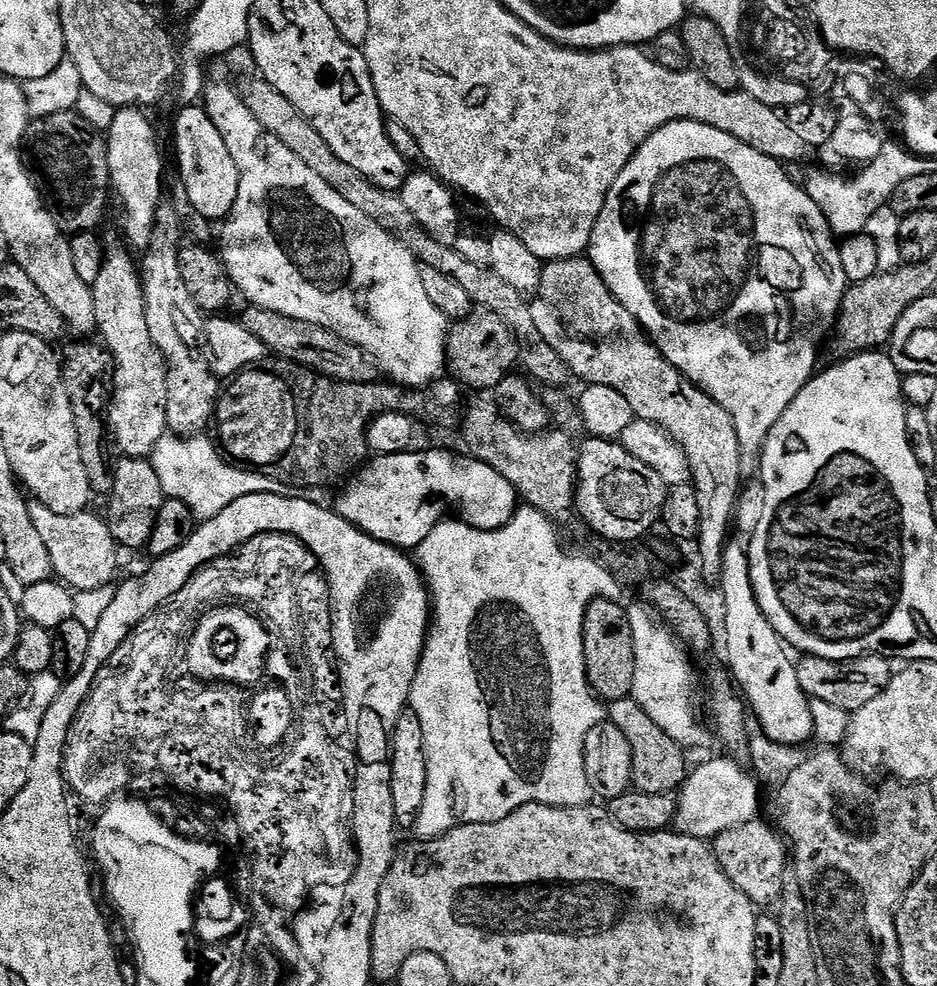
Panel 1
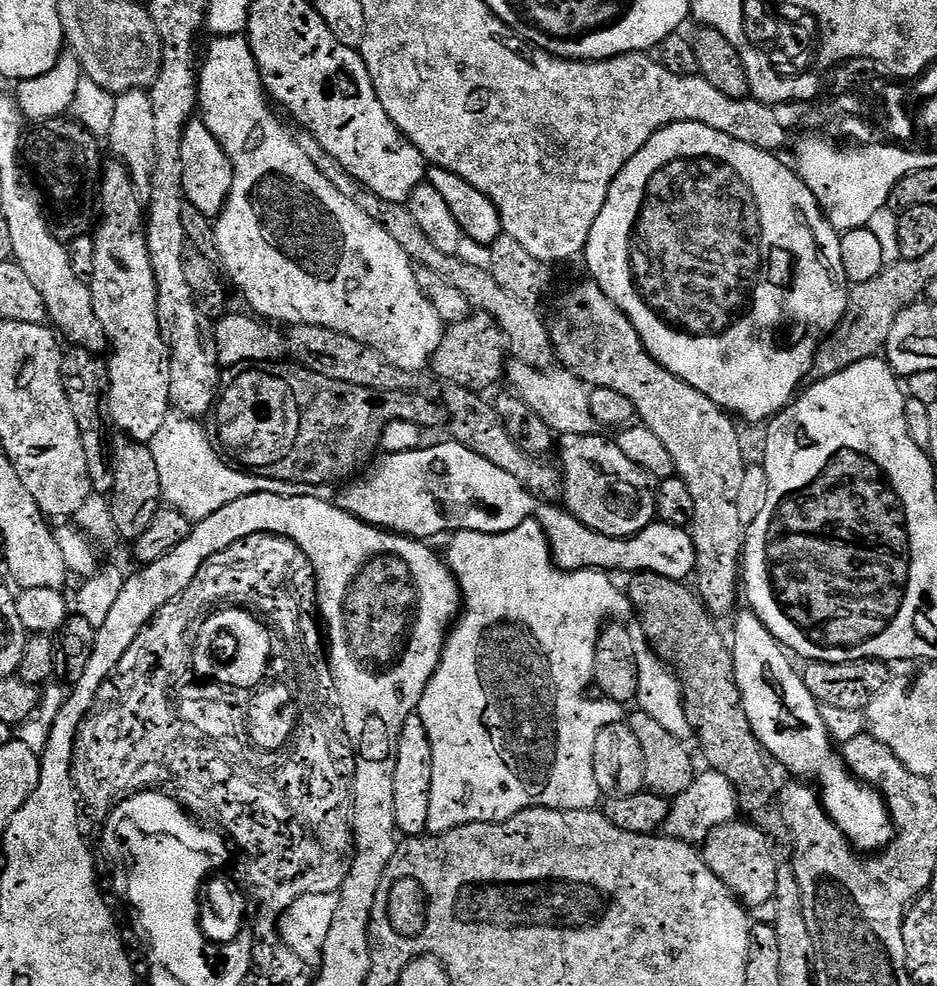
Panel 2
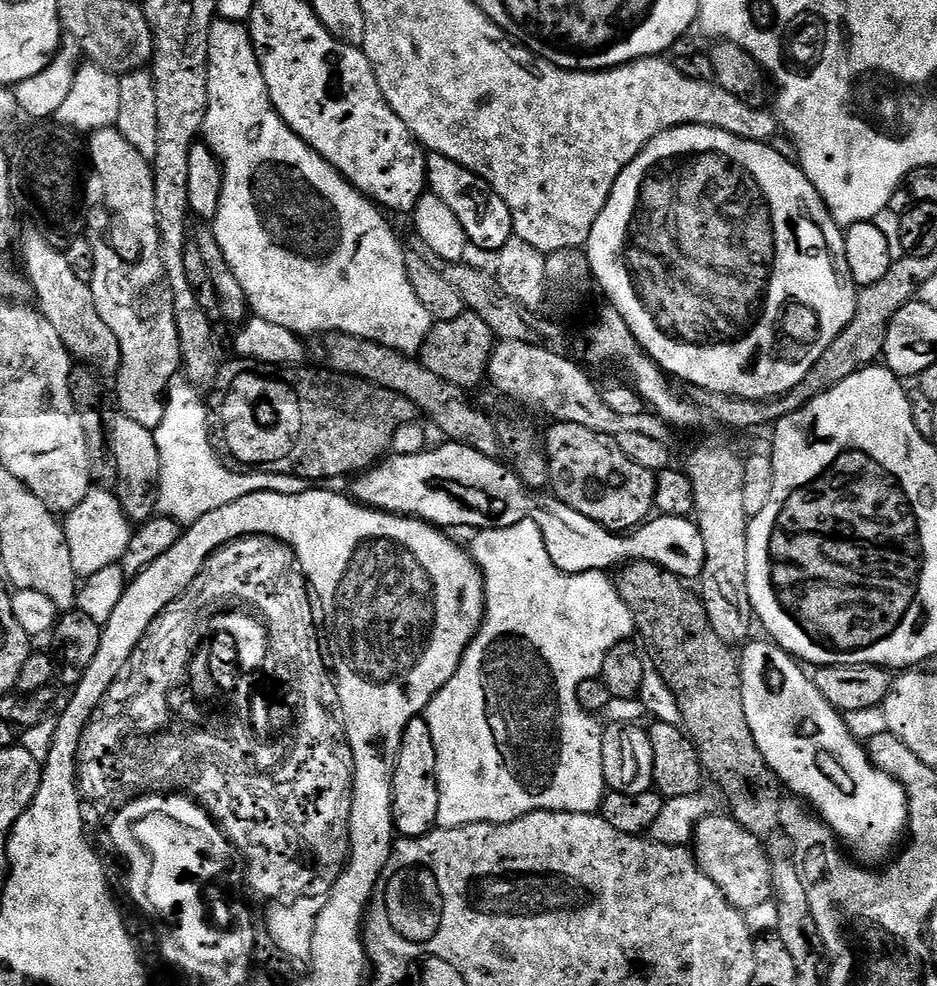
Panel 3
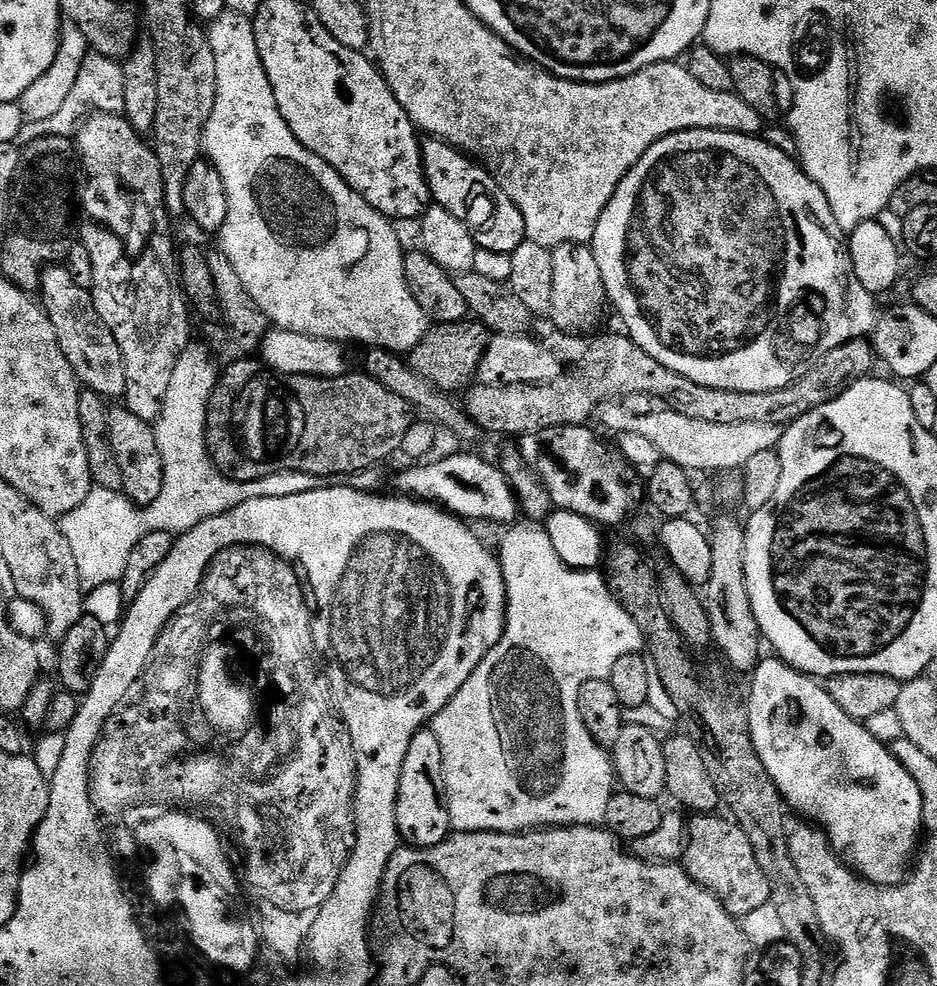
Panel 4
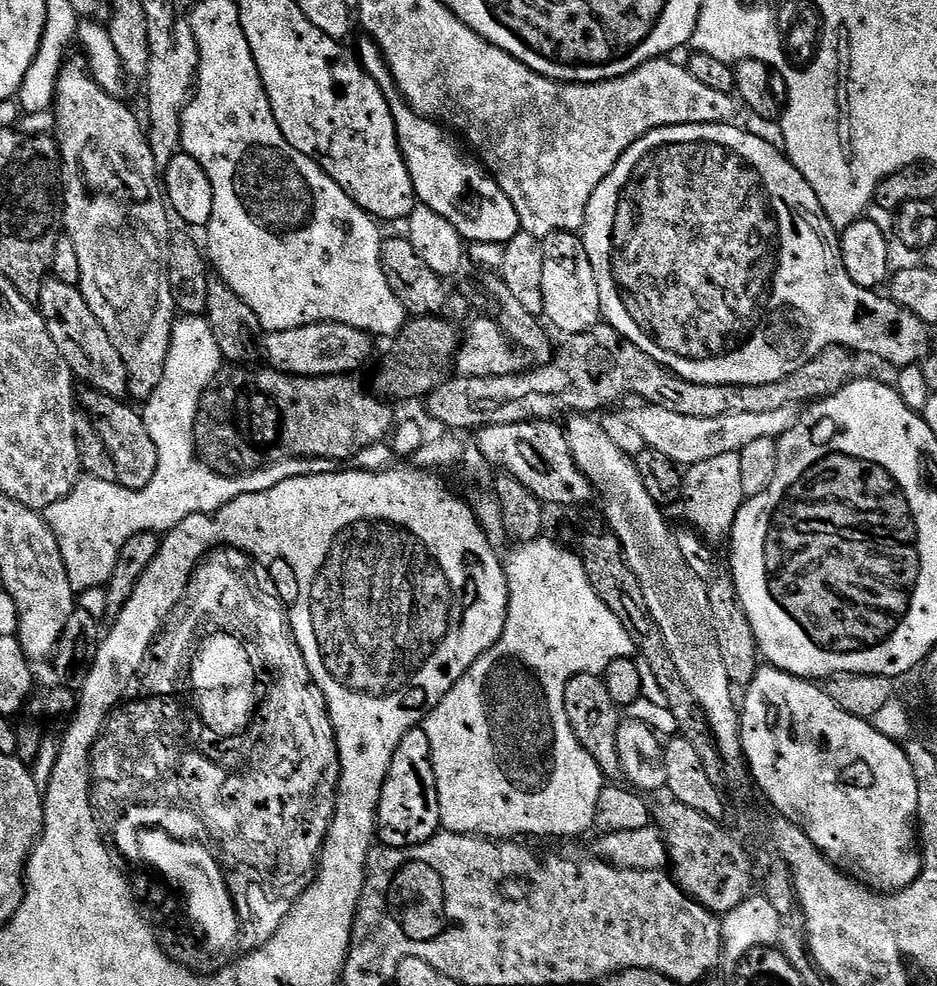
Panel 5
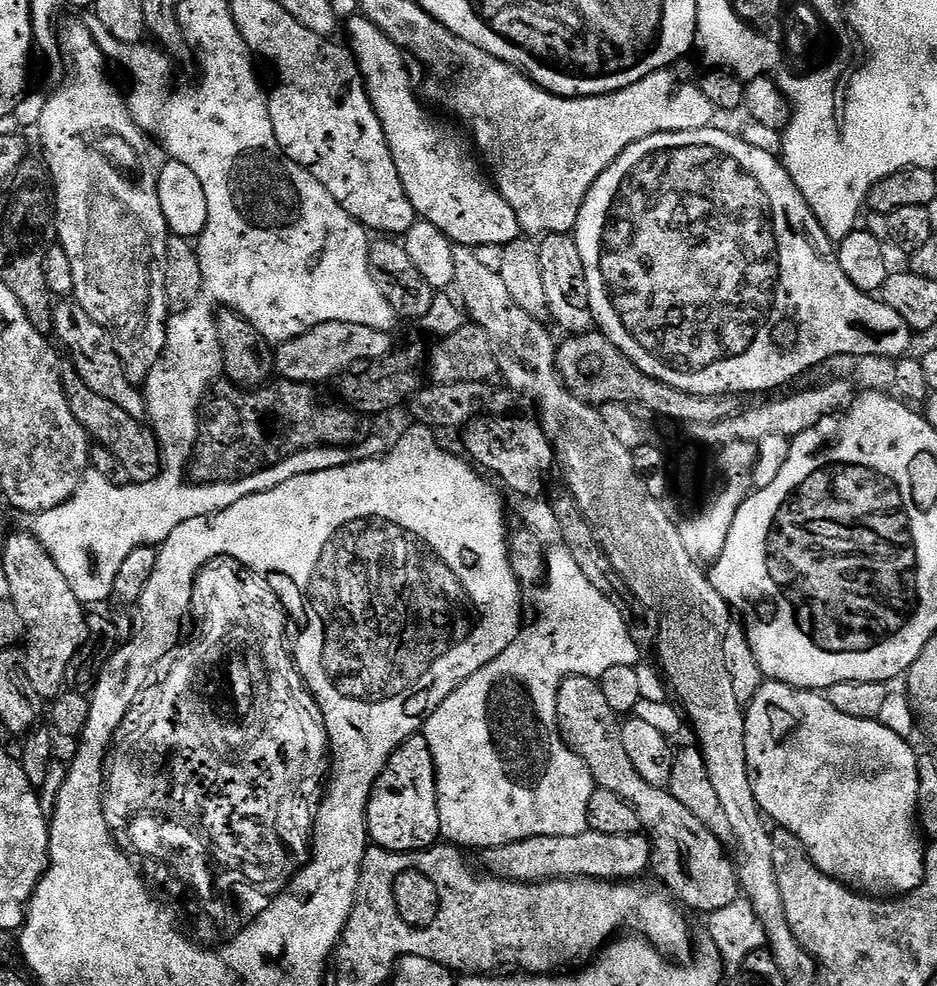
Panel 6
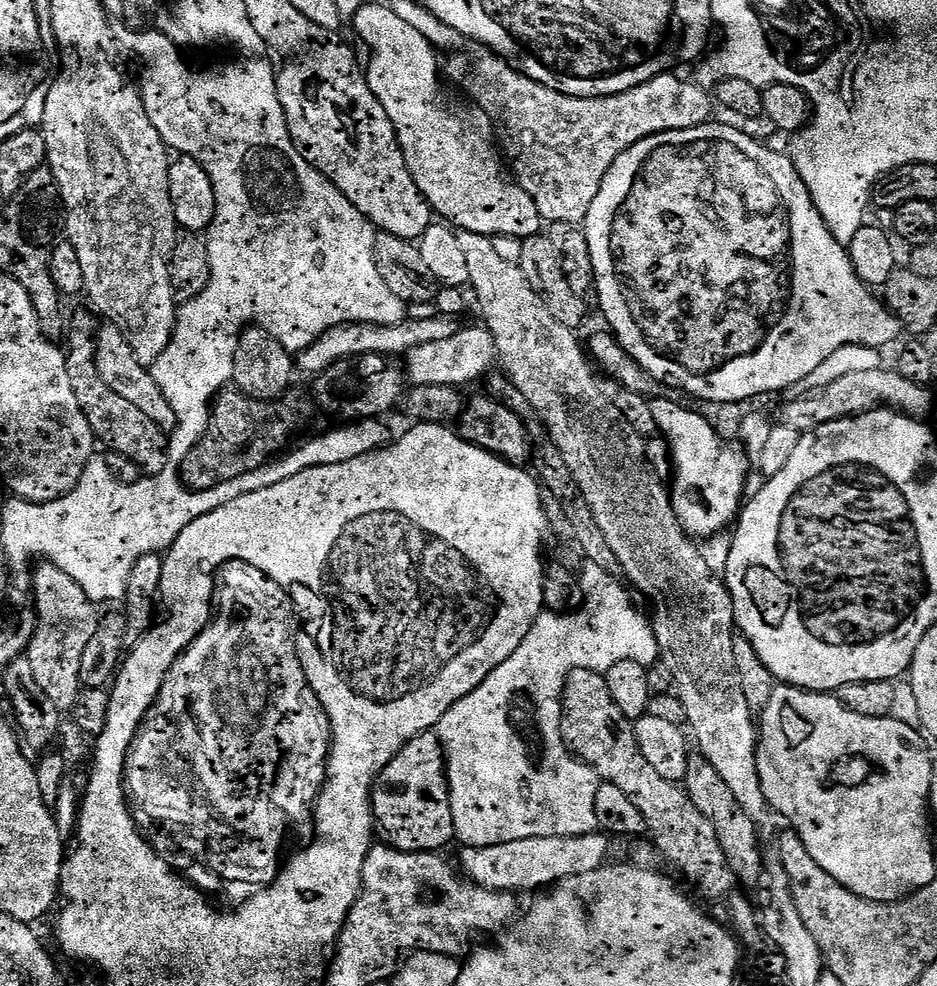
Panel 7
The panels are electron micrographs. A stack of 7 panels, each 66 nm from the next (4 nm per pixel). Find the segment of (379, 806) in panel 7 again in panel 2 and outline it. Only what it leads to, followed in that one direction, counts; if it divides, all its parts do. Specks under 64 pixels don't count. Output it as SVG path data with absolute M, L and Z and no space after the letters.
M413 714L406 718L396 738L394 757L394 818L396 831L401 837L422 836L428 832L430 822L430 782L434 774L434 754L430 746L430 734L422 726L422 718Z

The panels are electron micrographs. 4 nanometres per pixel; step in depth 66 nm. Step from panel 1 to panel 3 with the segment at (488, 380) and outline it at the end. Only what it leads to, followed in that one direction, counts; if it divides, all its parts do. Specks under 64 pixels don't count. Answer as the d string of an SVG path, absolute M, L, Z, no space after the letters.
M465 310L458 318L433 323L426 342L420 347L418 359L426 366L428 375L436 377L437 381L444 383L445 380L445 385L453 388L473 390L485 383L492 349L497 343L490 326L473 312Z

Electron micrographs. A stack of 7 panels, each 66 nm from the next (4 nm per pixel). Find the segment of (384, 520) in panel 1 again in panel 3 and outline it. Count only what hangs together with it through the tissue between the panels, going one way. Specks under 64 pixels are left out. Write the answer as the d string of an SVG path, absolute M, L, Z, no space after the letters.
M444 442L441 448L432 446L418 454L409 456L392 454L381 459L367 472L357 475L351 481L353 484L350 496L357 504L362 504L365 508L374 508L377 512L390 512L393 516L407 516L414 520L424 520L428 524L435 524L441 530L452 530L448 528L472 528L471 530L505 528L531 521L538 526L538 530L542 530L542 538L546 550L550 554L550 562L554 562L554 566L558 566L558 570L562 570L566 574L607 573L612 570L608 568L618 567L617 569L619 569L634 560L645 560L656 563L665 572L674 574L685 582L699 581L702 566L706 562L706 542L702 542L702 534L695 519L686 516L656 514L645 520L640 527L631 529L627 534L613 532L612 529L594 522L594 518L586 518L586 514L578 514L578 510L566 506L566 502L562 502L555 494L535 496L516 477L519 475L507 463L504 465L499 464L500 462L497 457L478 454L478 450L465 444Z

